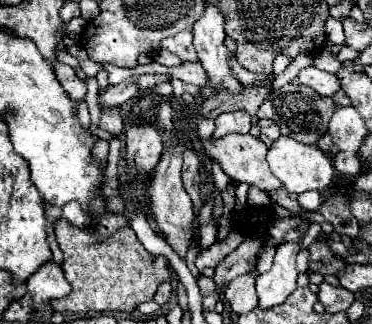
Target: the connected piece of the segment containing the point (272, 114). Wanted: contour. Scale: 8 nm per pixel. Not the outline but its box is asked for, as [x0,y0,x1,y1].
[257,80,335,144]

